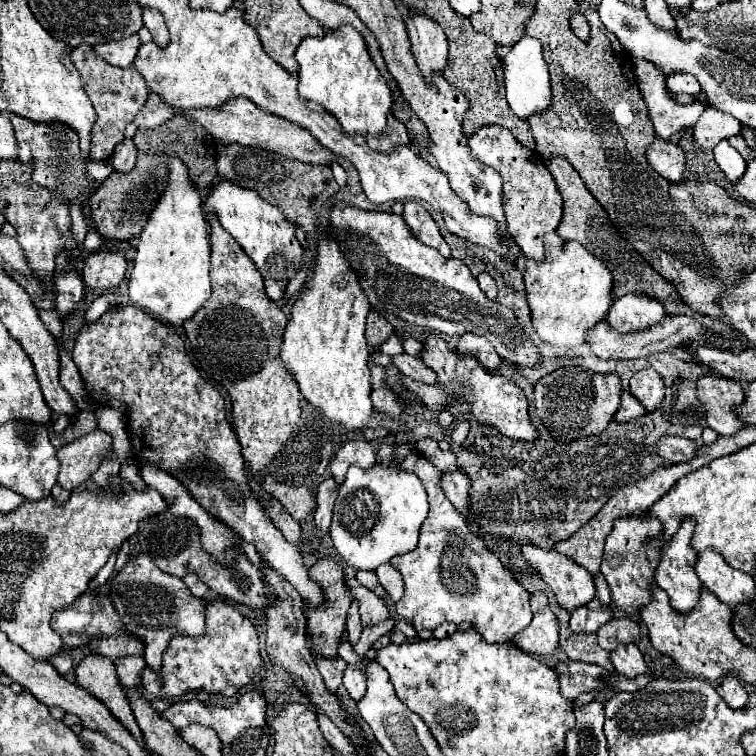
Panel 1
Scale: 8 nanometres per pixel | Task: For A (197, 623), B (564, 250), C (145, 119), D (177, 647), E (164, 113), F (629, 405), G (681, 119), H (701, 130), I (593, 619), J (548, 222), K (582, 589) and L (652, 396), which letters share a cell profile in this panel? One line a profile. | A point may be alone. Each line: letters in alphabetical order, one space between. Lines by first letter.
A
B
C E
D
F
G
H
I
J
K
L

